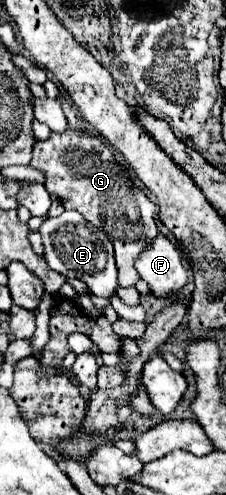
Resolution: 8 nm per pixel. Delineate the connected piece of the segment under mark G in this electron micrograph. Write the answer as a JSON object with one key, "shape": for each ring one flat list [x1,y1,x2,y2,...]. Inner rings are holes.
{"shape":[[67,128,61,134,51,132,45,142,35,142,31,166,45,174,47,190,57,194,65,208,75,208,91,224,105,224,103,230,115,248,119,284,133,286,139,280,133,266,135,256,159,234,159,230,155,224,155,204,131,180,127,168,117,162,115,152,89,130]]}

